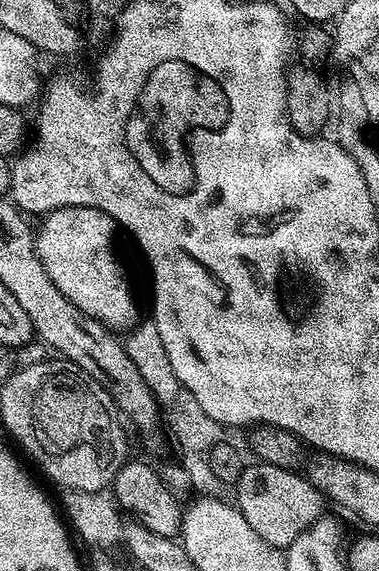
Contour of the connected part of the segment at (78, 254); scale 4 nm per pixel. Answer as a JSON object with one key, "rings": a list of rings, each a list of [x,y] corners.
{"rings":[[[56,208],[42,220],[41,229],[35,232],[37,253],[55,286],[80,312],[110,329],[132,325],[138,319],[137,304],[113,249],[113,219],[94,208]]]}

